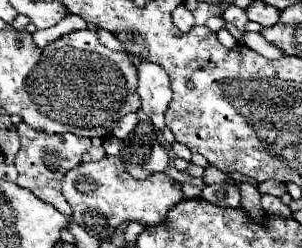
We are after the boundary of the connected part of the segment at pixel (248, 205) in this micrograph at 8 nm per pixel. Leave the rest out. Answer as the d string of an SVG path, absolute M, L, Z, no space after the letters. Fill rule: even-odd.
M240 182L238 186L240 194L242 194L242 208L254 218L260 220L260 216L264 214L264 210L260 208L260 192L256 190L256 186L248 184L248 182Z

